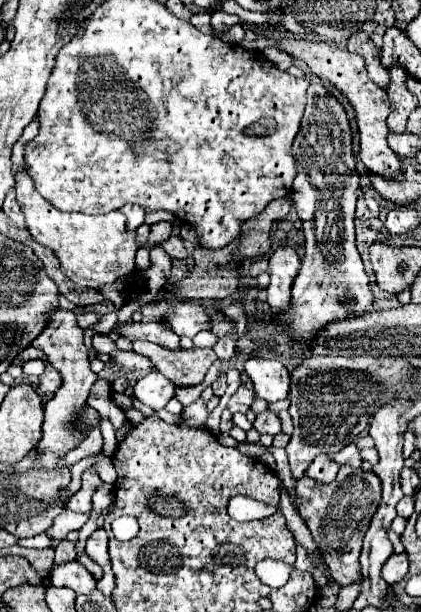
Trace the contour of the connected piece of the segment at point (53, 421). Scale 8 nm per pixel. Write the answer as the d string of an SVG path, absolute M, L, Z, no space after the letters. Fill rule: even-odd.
M55 311L49 315L49 325L47 329L33 341L33 347L41 349L47 357L47 363L57 369L63 377L61 387L53 393L53 397L43 405L45 409L45 425L43 425L43 439L37 443L37 451L39 451L39 459L37 465L47 469L47 471L55 471L55 469L63 469L65 463L61 463L61 459L65 457L65 453L69 453L71 449L75 449L87 433L83 433L79 429L79 413L85 407L85 401L89 397L91 385L97 381L97 375L89 369L89 351L83 345L83 329L77 325L77 317L71 311Z

